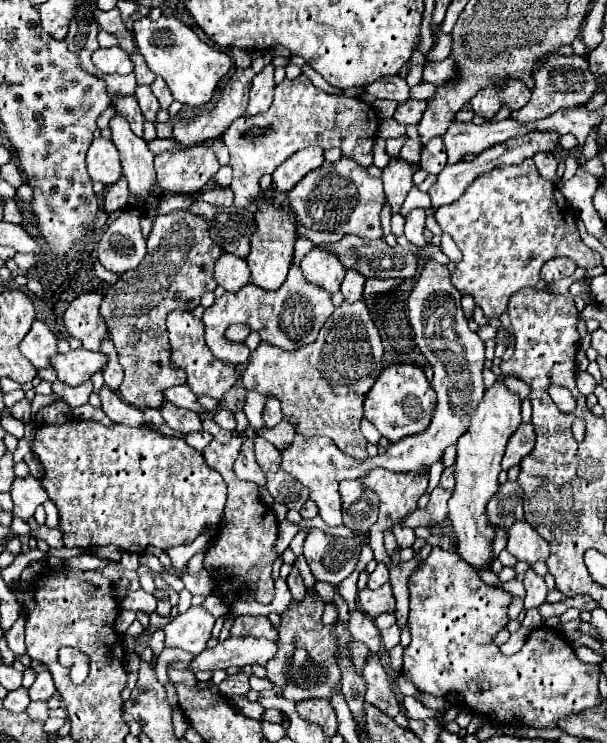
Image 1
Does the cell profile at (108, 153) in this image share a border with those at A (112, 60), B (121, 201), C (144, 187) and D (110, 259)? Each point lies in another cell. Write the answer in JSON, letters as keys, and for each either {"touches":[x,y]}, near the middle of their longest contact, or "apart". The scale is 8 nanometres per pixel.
{"A":"apart","B":{"touches":[115,181]},"C":{"touches":[118,155]},"D":"apart"}

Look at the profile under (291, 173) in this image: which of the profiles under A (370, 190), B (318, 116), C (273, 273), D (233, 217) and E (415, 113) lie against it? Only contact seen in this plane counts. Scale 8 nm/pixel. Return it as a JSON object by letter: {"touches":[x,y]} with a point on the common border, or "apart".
{"A":{"touches":[306,174]},"B":{"touches":[295,153]},"C":{"touches":[278,190]},"D":"apart","E":"apart"}

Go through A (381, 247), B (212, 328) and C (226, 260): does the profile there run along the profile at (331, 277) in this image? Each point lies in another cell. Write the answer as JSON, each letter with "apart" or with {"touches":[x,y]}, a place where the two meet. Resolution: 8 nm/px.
{"A":{"touches":[333,254]},"B":{"touches":[314,283]},"C":"apart"}

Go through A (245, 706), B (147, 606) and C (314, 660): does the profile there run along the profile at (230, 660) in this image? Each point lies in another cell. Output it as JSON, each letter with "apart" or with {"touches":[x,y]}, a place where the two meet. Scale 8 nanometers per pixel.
{"A":"apart","B":"apart","C":{"touches":[274,654]}}

